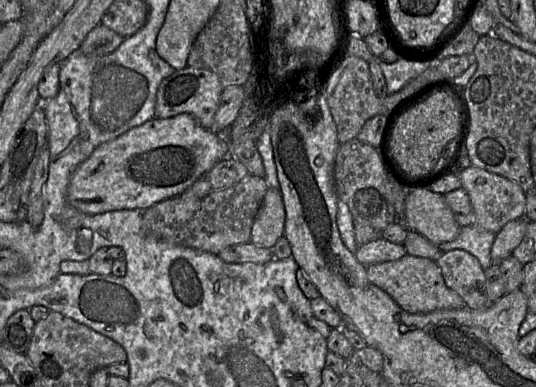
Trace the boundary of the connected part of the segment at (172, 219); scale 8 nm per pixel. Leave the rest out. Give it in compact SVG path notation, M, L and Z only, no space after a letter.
M253 175L203 197L180 195L161 201L142 212L146 234L159 240L218 255L231 245L250 241L251 228L268 190L264 178Z

